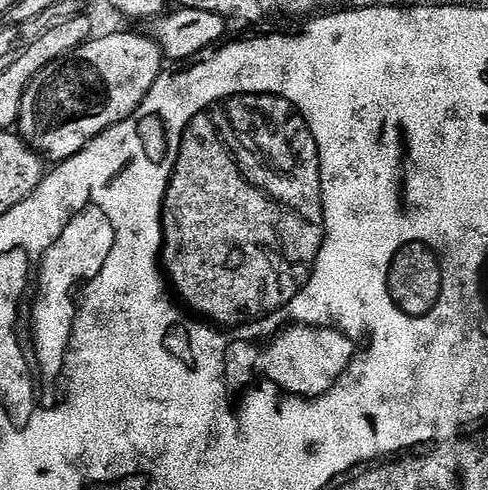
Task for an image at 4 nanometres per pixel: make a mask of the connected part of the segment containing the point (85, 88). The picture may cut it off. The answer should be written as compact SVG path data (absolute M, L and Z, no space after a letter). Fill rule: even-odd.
M110 32L107 36L95 35L72 50L64 58L44 66L28 86L24 102L20 108L17 131L23 140L40 156L50 162L61 162L72 158L92 138L108 130L116 122L131 116L144 102L148 90L164 71L162 48L149 35L141 36L138 32Z

